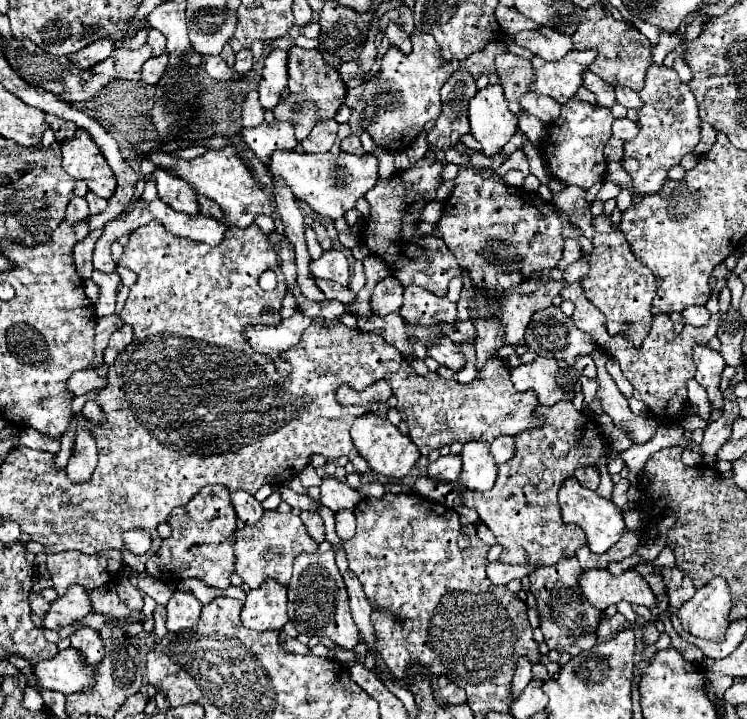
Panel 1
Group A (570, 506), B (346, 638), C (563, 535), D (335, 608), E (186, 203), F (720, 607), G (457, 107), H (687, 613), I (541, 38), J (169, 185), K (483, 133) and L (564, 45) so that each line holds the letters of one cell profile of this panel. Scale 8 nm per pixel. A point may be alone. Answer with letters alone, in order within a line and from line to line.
A
B D
C
E J
F H
G
I L
K

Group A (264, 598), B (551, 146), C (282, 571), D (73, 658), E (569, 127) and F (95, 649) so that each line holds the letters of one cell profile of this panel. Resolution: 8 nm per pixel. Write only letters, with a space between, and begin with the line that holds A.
A
B E
C
D
F

